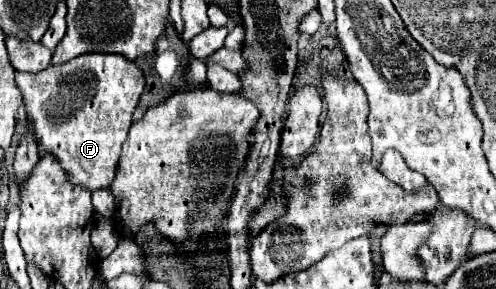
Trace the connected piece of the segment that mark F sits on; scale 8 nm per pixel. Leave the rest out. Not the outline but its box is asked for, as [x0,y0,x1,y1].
[16,53,144,189]

